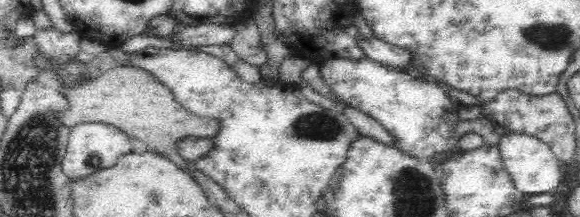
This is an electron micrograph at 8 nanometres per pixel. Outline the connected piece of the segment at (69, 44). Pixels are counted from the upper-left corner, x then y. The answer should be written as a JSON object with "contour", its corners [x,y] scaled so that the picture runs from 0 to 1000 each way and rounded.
{"contour":[[[88,120],[88,129],[60,129],[57,184],[60,184],[64,212],[74,221],[81,249],[109,258],[109,249],[140,240],[143,157],[133,147],[133,138],[109,147],[109,138],[102,138],[98,120]]]}

